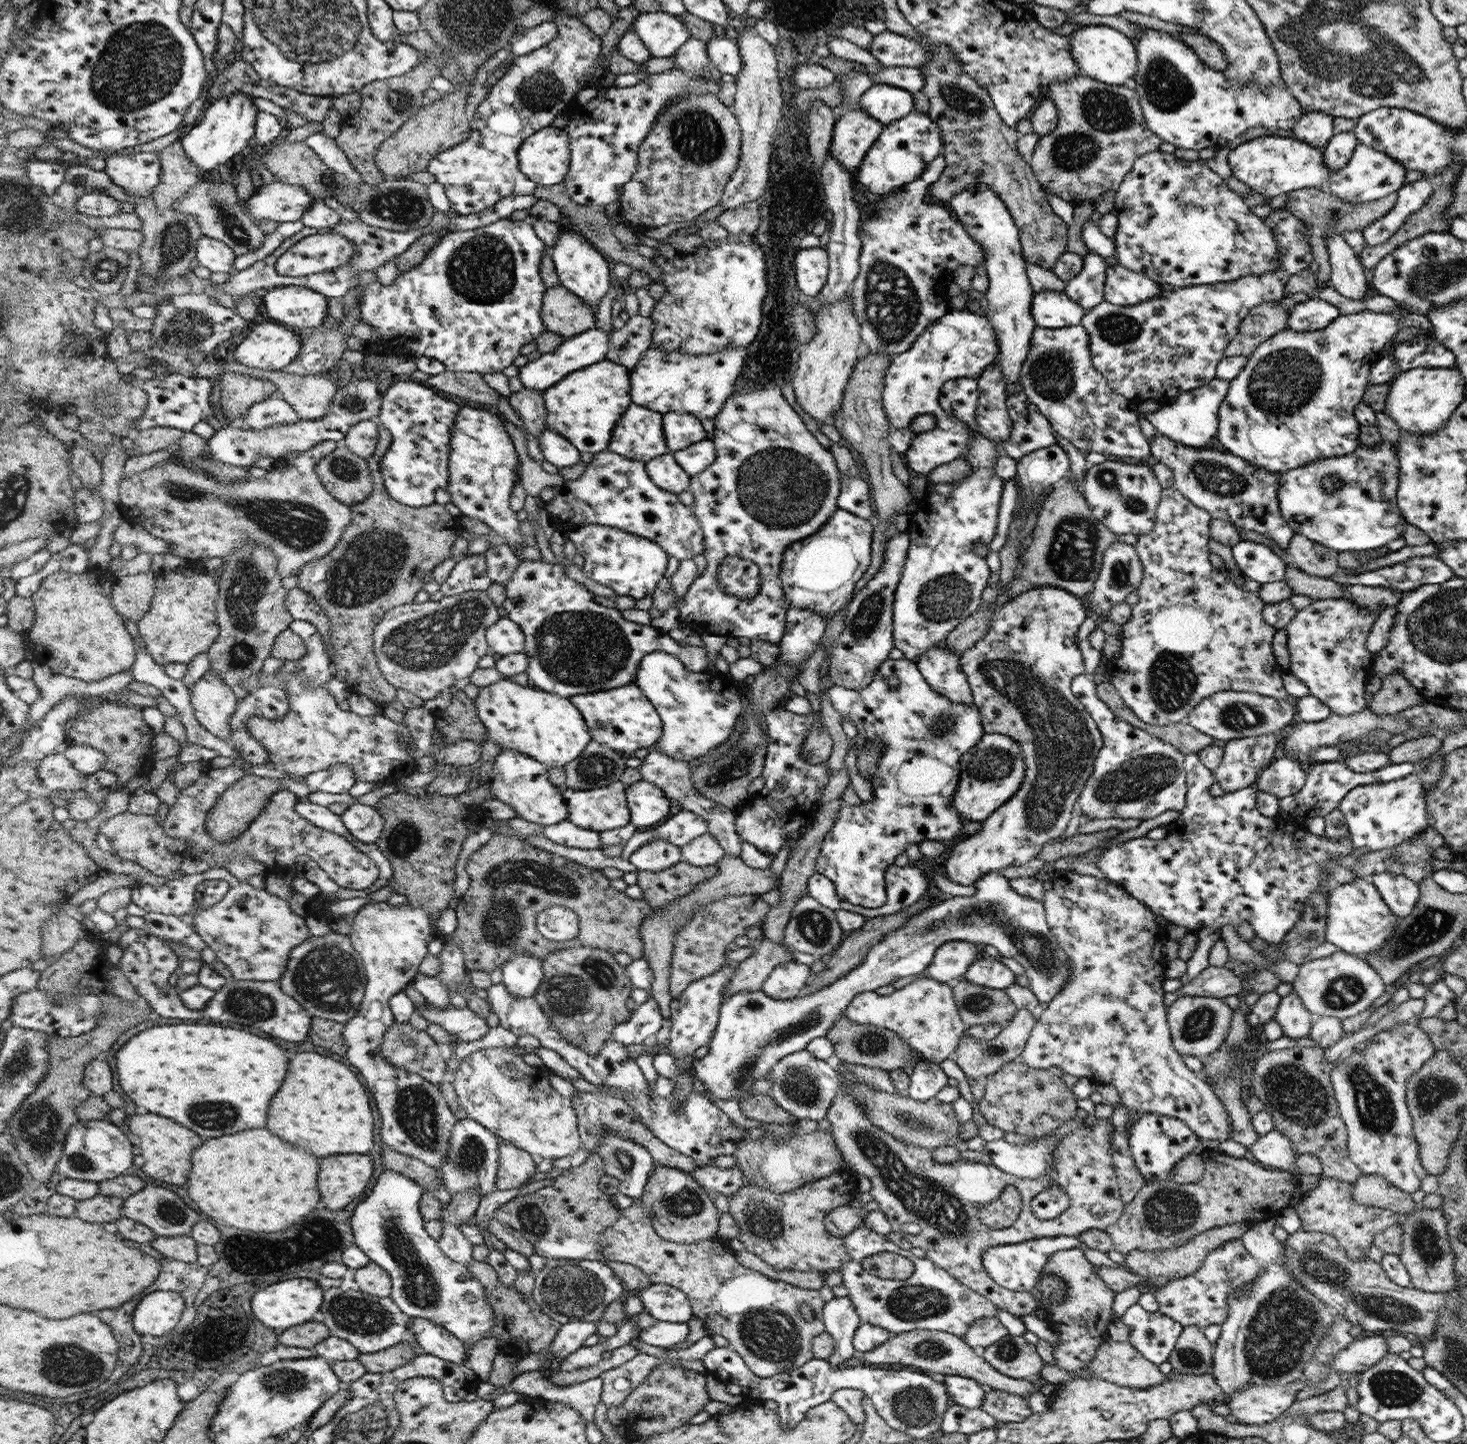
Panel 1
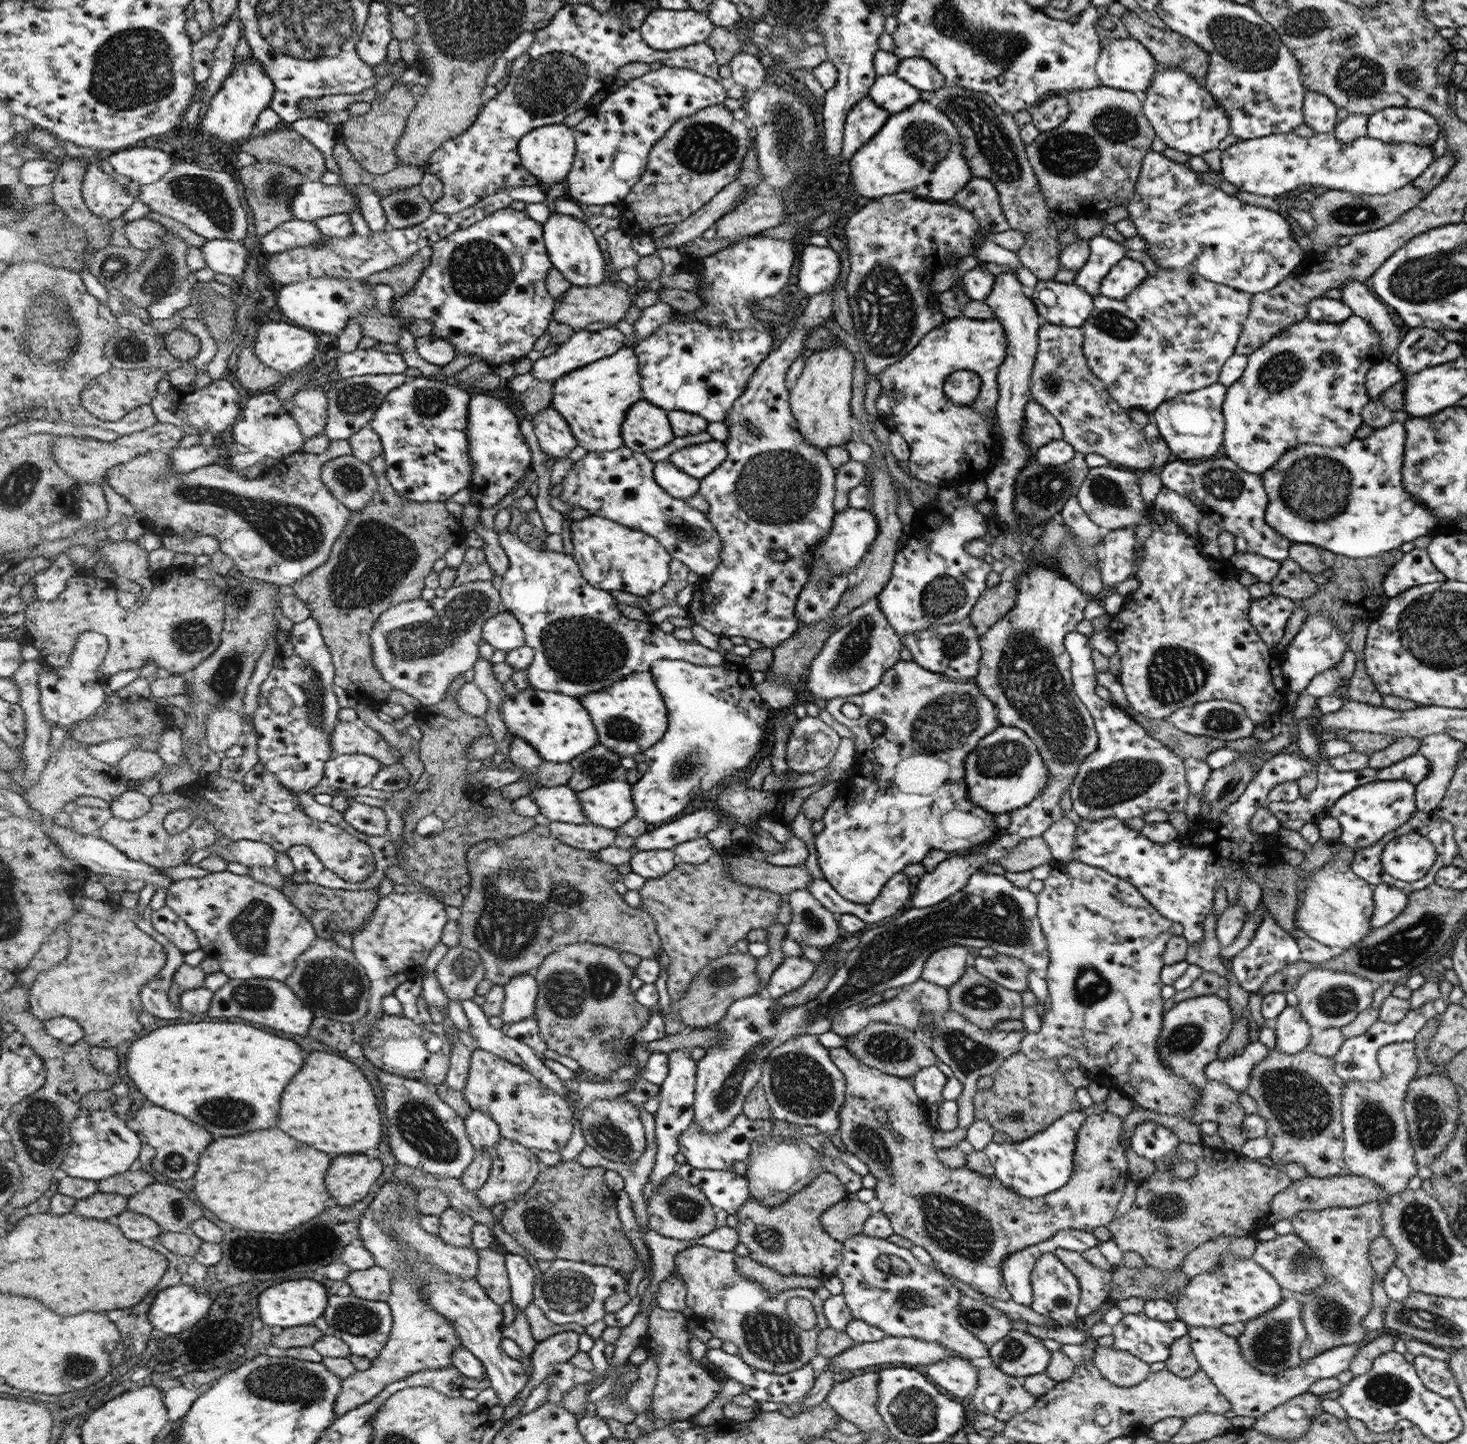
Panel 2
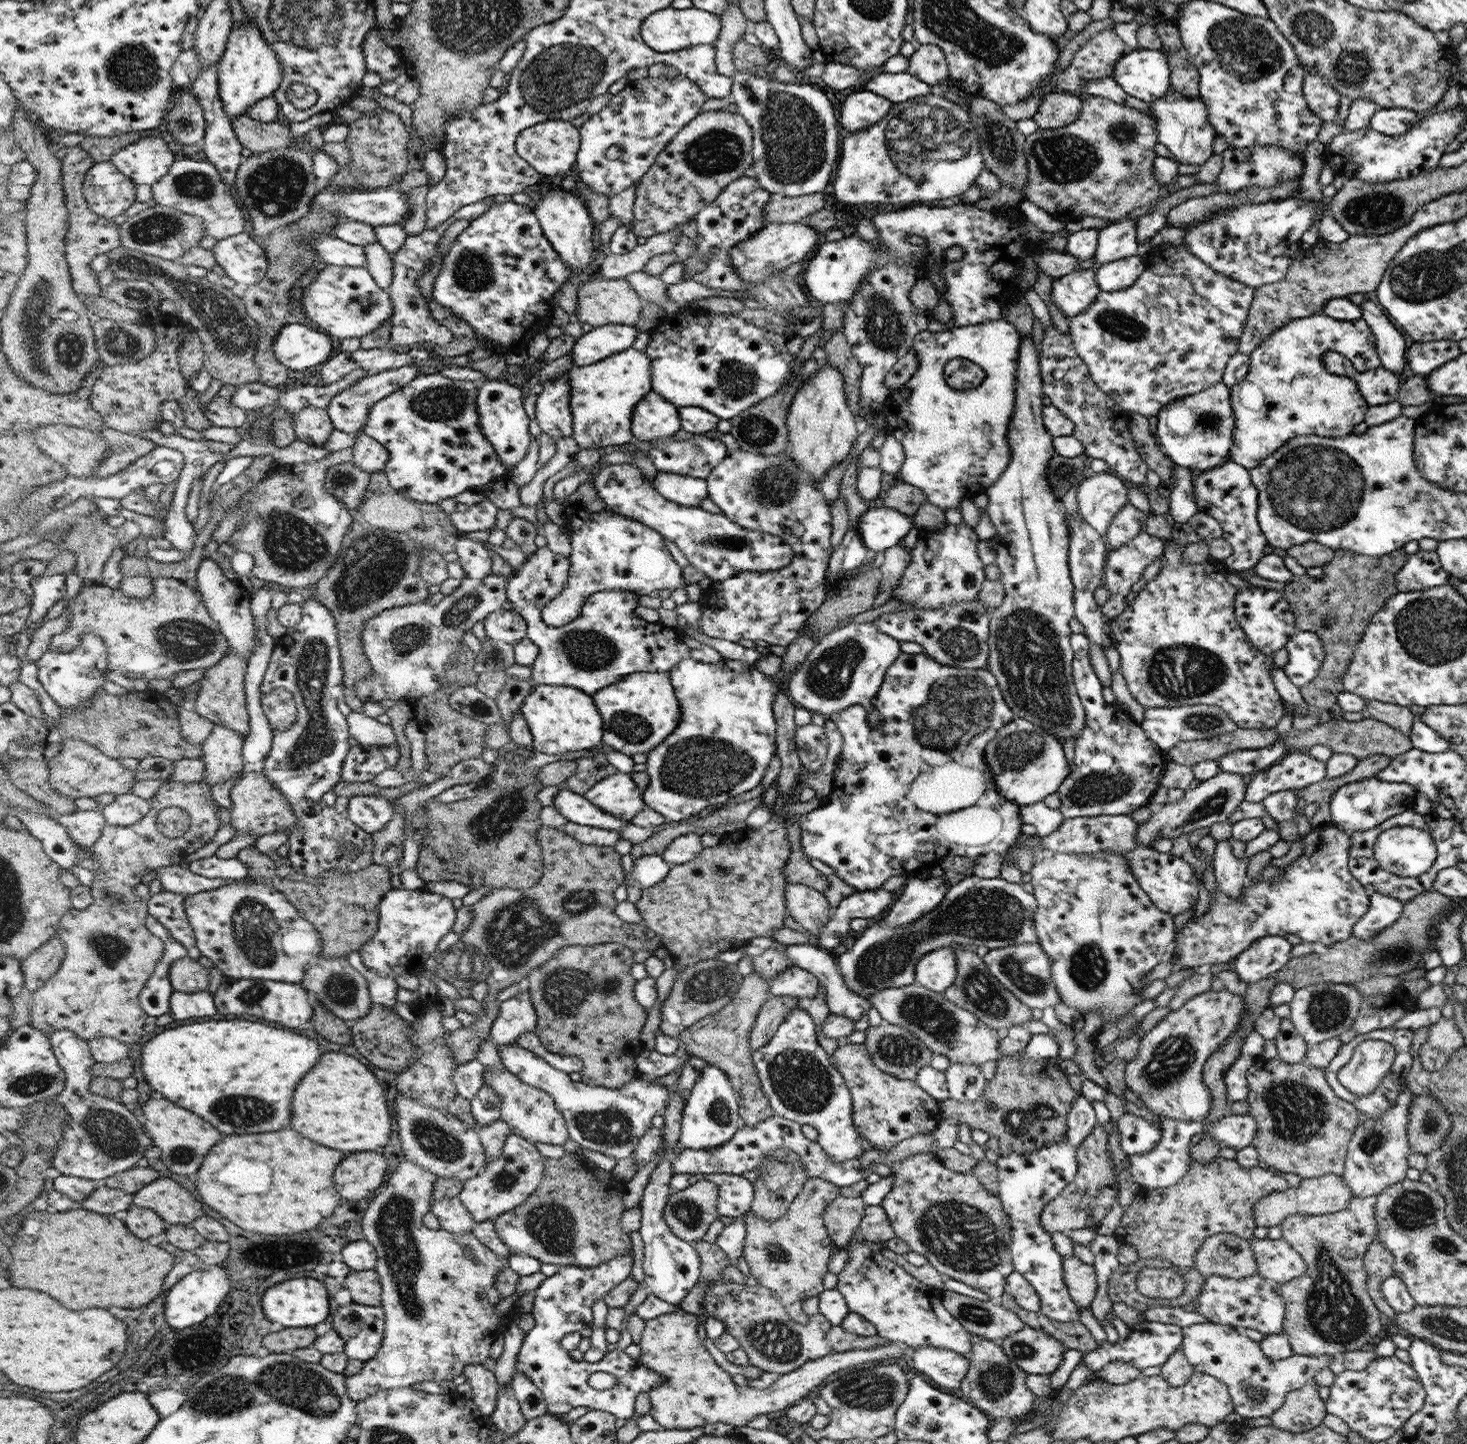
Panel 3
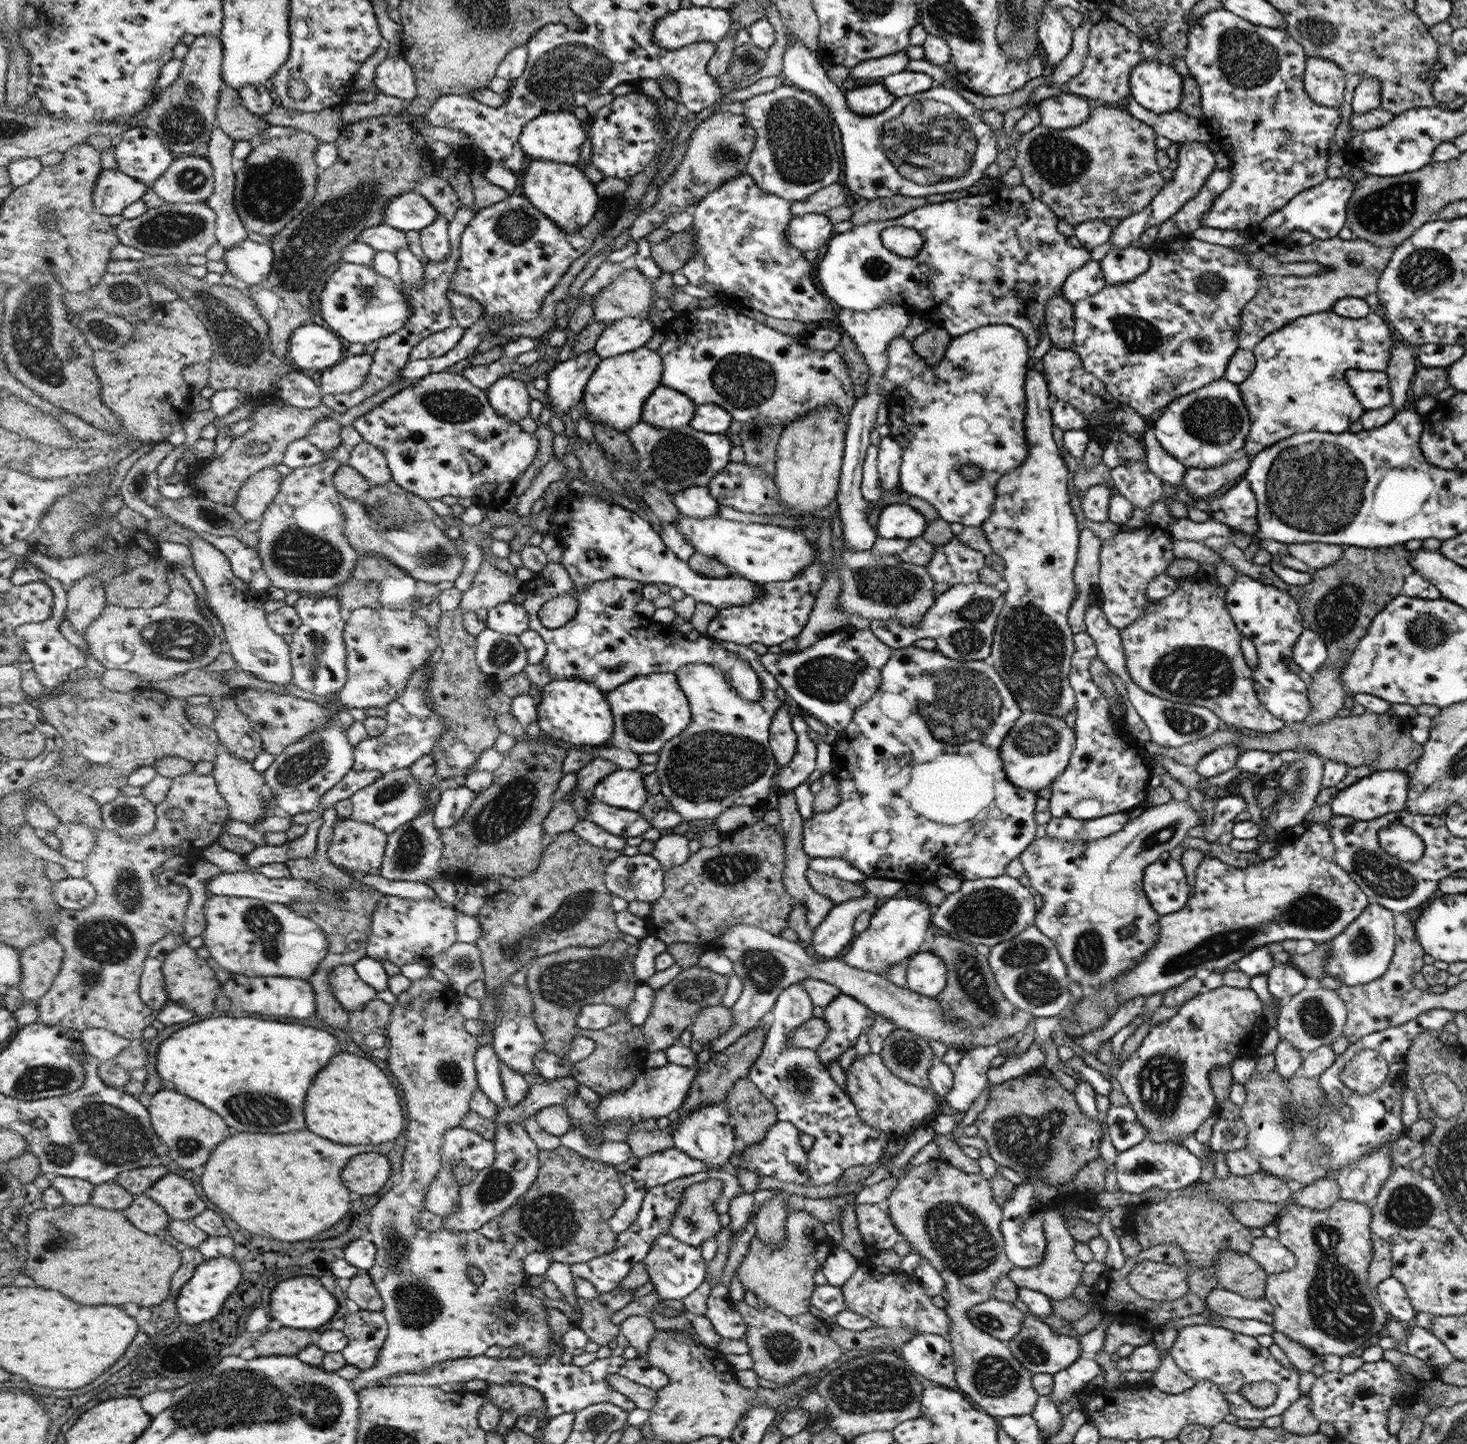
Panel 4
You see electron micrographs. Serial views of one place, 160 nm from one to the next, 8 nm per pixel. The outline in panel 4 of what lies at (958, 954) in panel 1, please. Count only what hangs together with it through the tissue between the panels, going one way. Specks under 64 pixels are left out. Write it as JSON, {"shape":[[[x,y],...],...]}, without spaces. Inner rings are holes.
{"shape":[[[919,950],[910,957],[906,987],[936,998],[944,990],[946,983],[947,968],[936,953]]]}

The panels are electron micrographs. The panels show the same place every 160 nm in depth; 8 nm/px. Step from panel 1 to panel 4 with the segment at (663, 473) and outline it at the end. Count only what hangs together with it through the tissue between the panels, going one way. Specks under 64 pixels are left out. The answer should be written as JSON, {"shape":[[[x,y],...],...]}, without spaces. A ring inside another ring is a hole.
{"shape":[[[691,486],[670,495],[682,515],[699,519],[718,515],[719,501],[710,493],[708,487]]]}

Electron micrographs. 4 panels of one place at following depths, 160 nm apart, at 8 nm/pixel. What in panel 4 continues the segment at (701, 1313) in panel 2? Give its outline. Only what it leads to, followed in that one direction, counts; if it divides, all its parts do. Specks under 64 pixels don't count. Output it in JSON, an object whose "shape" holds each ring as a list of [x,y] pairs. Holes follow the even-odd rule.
{"shape":[[[734,1301],[733,1307],[745,1318],[745,1341],[749,1346],[749,1355],[753,1358],[752,1370],[766,1380],[776,1382],[778,1385],[787,1385],[802,1375],[812,1375],[822,1368],[829,1369],[840,1362],[840,1345],[831,1338],[830,1328],[824,1328],[824,1321],[810,1312],[799,1317],[789,1317],[779,1313],[772,1307],[761,1305],[759,1308],[749,1306],[746,1301]]]}

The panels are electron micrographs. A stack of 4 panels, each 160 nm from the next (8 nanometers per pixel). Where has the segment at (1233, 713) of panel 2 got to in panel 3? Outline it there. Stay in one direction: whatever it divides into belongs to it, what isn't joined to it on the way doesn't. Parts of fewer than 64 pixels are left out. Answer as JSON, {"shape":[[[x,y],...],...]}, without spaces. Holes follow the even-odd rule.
{"shape":[[[1196,704],[1169,708],[1148,708],[1144,710],[1144,721],[1140,725],[1160,751],[1167,752],[1178,742],[1200,740],[1220,736],[1237,729],[1236,724],[1228,718],[1228,714],[1218,706]]]}

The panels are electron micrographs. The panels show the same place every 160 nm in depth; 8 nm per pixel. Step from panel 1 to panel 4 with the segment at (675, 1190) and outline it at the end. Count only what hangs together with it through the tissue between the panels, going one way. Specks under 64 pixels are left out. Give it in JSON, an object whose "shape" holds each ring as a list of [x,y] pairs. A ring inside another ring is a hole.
{"shape":[[[706,1179],[686,1188],[684,1198],[674,1213],[669,1233],[680,1242],[695,1247],[720,1230],[714,1201],[720,1198],[722,1182],[718,1179]]]}

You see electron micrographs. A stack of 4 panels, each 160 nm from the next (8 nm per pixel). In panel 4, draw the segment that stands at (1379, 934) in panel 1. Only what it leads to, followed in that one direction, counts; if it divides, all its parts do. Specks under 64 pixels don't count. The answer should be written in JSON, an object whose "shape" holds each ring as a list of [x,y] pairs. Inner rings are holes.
{"shape":[[[1306,820],[1290,831],[1290,842],[1286,836],[1286,846],[1279,846],[1278,855],[1263,860],[1262,863],[1248,865],[1246,868],[1230,866],[1214,857],[1205,856],[1196,873],[1194,895],[1189,894],[1187,905],[1182,910],[1164,914],[1160,918],[1159,941],[1141,958],[1139,964],[1125,974],[1119,974],[1109,984],[1099,990],[1087,993],[1074,1007],[1070,1018],[1064,1020],[1067,1037],[1081,1037],[1086,1032],[1102,1027],[1116,1012],[1117,1008],[1136,998],[1147,998],[1156,992],[1186,982],[1194,977],[1197,970],[1204,968],[1211,972],[1223,971],[1229,964],[1246,956],[1254,949],[1283,940],[1314,940],[1320,943],[1330,942],[1356,919],[1370,904],[1368,896],[1352,880],[1344,867],[1335,861],[1335,846],[1328,827],[1323,823]]]}

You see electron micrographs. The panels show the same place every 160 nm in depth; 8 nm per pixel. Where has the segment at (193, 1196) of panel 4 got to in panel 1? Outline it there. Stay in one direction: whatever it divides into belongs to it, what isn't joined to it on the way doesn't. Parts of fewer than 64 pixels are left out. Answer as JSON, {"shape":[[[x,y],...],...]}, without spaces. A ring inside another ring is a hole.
{"shape":[[[160,1183],[128,1198],[125,1208],[126,1216],[152,1227],[159,1237],[190,1235],[200,1222],[200,1212]]]}

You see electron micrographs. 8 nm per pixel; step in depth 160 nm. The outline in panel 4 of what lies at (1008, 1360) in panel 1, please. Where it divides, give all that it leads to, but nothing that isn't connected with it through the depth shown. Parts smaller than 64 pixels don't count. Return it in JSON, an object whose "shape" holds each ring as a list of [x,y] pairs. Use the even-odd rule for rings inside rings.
{"shape":[[[1032,1313],[1026,1315],[1021,1331],[1006,1342],[1006,1345],[1010,1347],[1012,1354],[1034,1375],[1059,1373],[1078,1361],[1082,1353],[1082,1347],[1078,1340],[1054,1330],[1047,1323],[1038,1320]]]}

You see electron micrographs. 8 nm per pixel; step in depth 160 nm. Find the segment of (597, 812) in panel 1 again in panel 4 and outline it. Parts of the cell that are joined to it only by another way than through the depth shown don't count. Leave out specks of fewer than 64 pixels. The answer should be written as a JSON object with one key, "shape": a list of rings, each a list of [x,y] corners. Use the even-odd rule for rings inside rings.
{"shape":[[[620,768],[616,770],[616,772],[612,772],[608,777],[605,777],[603,781],[594,788],[593,794],[594,798],[600,802],[634,812],[639,812],[639,810],[646,804],[647,798],[650,796],[647,786],[642,784],[641,772],[636,772],[636,769],[624,770]]]}

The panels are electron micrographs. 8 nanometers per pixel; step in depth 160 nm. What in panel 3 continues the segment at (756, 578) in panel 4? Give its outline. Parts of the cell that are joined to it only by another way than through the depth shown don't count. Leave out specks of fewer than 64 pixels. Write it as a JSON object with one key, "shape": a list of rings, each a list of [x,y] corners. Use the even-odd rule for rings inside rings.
{"shape":[[[632,463],[598,467],[593,470],[590,480],[594,483],[597,496],[606,504],[604,510],[642,522],[664,535],[666,540],[675,542],[689,564],[705,574],[706,582],[721,581],[742,571],[777,571],[794,560],[795,551],[783,538],[762,531],[746,530],[722,514],[672,502],[645,479],[639,466]]]}

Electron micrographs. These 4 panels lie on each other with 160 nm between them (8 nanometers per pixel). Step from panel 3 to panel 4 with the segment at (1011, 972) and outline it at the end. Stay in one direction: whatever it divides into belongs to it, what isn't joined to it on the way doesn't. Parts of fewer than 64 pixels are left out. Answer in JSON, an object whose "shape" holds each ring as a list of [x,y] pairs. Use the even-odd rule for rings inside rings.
{"shape":[[[1028,926],[1023,932],[999,945],[989,947],[988,958],[994,971],[996,982],[1007,999],[1019,1007],[1020,1011],[1028,1011],[1034,1017],[1050,1018],[1060,1014],[1074,999],[1068,984],[1067,965],[1059,954],[1055,942],[1036,926]]]}

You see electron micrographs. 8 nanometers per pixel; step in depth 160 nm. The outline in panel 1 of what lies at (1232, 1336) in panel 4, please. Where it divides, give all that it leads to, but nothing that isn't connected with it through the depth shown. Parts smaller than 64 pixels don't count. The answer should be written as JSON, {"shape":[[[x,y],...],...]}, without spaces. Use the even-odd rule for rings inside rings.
{"shape":[[[1382,1335],[1364,1337],[1352,1341],[1341,1350],[1328,1367],[1328,1372],[1357,1372],[1362,1373],[1380,1362],[1389,1353],[1387,1338]],[[1305,1377],[1290,1384],[1276,1386],[1258,1386],[1247,1384],[1245,1388],[1237,1388],[1230,1398],[1228,1406],[1238,1423],[1256,1426],[1272,1422],[1290,1409],[1297,1400],[1297,1390],[1306,1386]]]}

